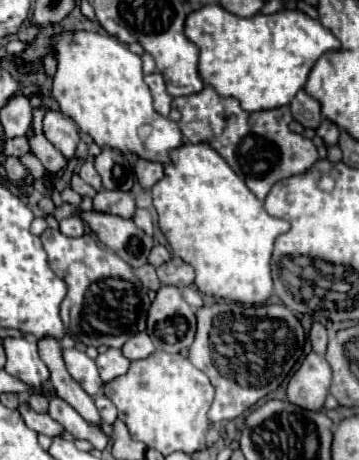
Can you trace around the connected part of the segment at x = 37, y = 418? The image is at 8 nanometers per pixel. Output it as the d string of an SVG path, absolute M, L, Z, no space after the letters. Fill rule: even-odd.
M25 401L19 405L19 413L21 413L25 425L37 433L55 437L55 435L61 435L61 431L63 431L63 427L57 421L53 421L47 413L35 413Z

